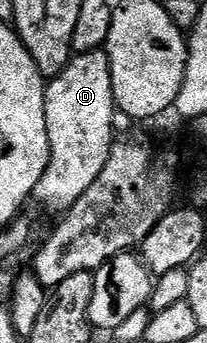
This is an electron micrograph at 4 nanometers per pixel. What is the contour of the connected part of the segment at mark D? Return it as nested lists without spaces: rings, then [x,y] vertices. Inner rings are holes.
[[[78,52],[59,75],[45,85],[45,113],[49,139],[49,165],[35,186],[33,196],[45,208],[64,214],[103,174],[115,142],[113,83],[109,53]]]

